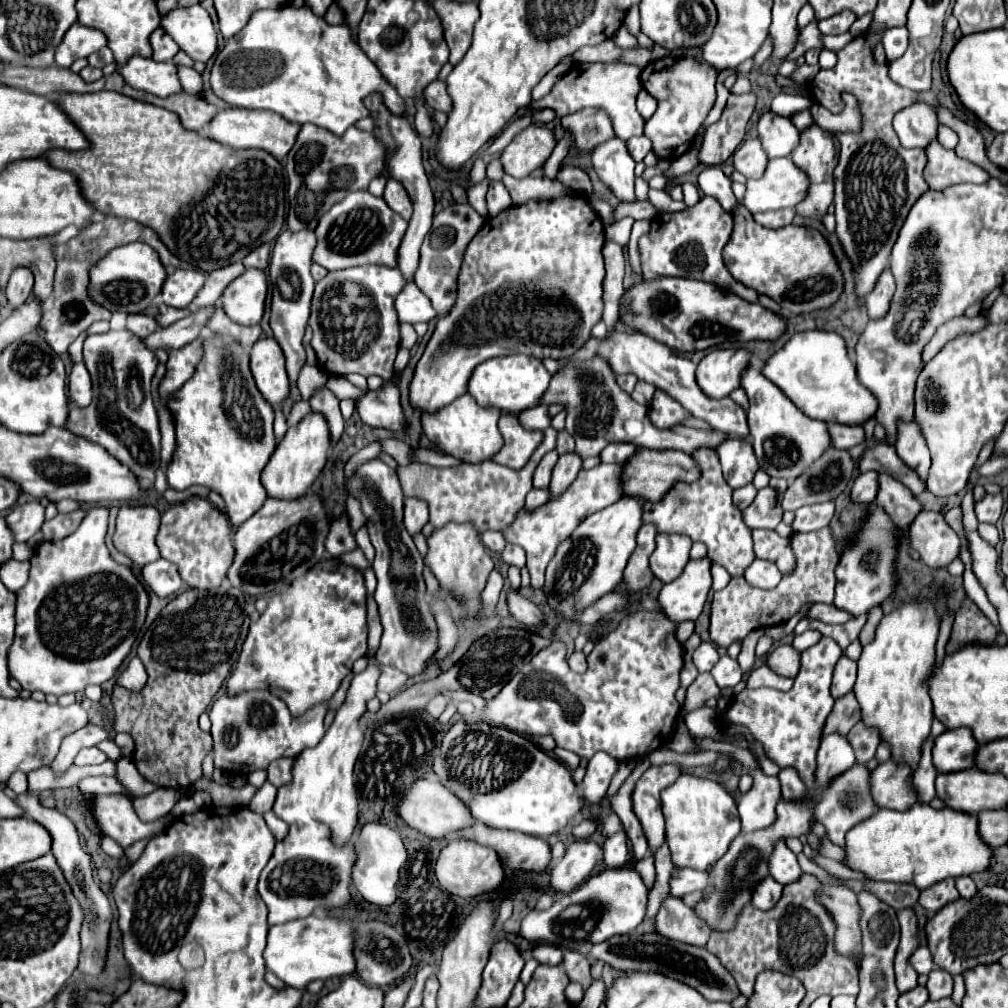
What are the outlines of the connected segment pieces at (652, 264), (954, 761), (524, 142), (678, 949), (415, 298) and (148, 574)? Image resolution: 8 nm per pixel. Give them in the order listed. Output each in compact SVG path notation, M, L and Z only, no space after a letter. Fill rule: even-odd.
M701 197L697 205L685 207L683 211L677 211L677 213L657 213L649 233L639 237L643 277L653 279L657 275L669 275L669 277L711 281L719 289L731 291L741 299L749 299L749 303L757 303L759 295L753 289L747 289L743 283L737 283L729 275L721 259L721 251L729 241L731 231L733 231L731 215L723 211L723 207L717 201L709 197Z
M967 727L941 733L933 743L933 765L937 771L963 771L973 767L977 741Z
M535 123L529 125L521 133L517 133L515 139L501 153L505 173L517 179L531 175L531 171L539 169L549 159L555 143L557 139L551 129Z
M643 933L643 935L617 935L613 939L607 939L605 943L599 943L589 953L591 961L603 961L619 971L657 971L671 979L677 979L693 989L697 989L707 1001L727 1001L731 1003L737 995L737 983L733 975L721 965L721 961L715 955L709 955L703 947L687 945L679 941L665 939L657 933Z
M415 283L407 285L395 299L395 309L401 323L419 323L419 321L431 321L437 317L437 311L433 309L431 301L421 293L421 289L415 287Z
M159 559L159 561L145 565L141 575L143 575L143 581L147 583L147 587L153 593L157 593L159 597L169 597L169 595L177 593L183 585L177 565L173 565L167 559Z

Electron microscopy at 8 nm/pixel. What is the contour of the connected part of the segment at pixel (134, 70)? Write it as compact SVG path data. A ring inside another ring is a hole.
M131 57L123 69L119 69L125 83L135 89L153 93L157 97L171 97L181 93L183 87L179 83L177 65L167 61L153 61L145 57Z

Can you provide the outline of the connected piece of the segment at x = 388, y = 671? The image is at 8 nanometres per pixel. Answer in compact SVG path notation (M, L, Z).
M379 663L379 667L381 667L381 677L379 677L379 685L377 685L379 691L397 693L397 691L401 691L405 687L405 683L407 683L405 673L401 673L401 671L393 669L393 667L385 667L381 663Z

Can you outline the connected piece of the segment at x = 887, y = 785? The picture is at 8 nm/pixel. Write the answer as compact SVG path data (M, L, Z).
M893 761L881 763L869 773L869 787L877 807L905 811L917 801L911 771L903 765L895 765Z

